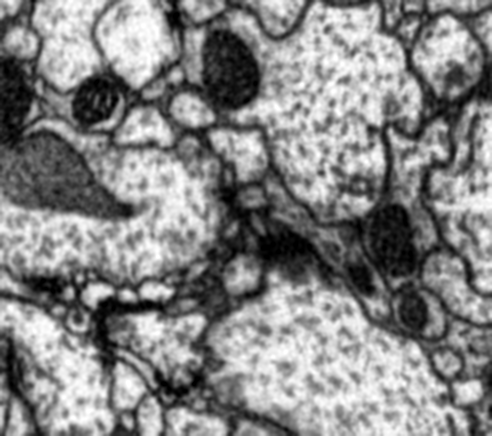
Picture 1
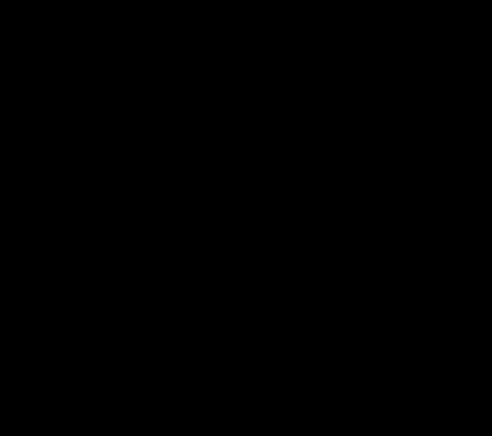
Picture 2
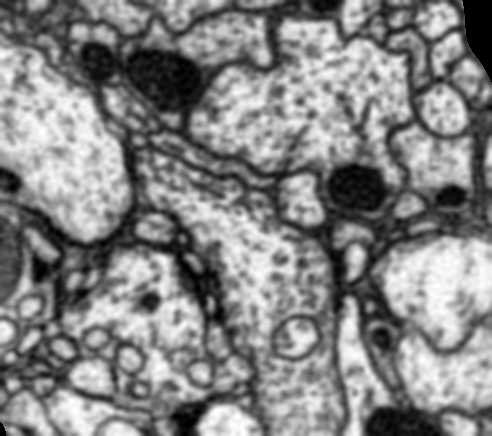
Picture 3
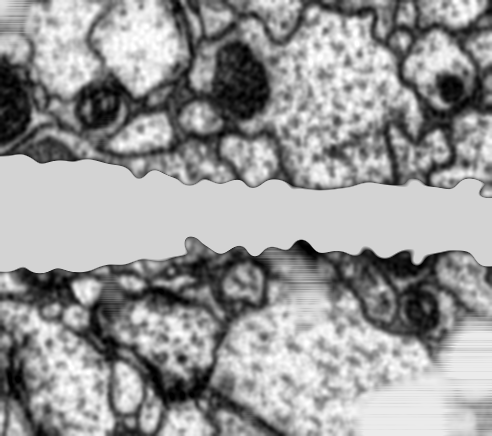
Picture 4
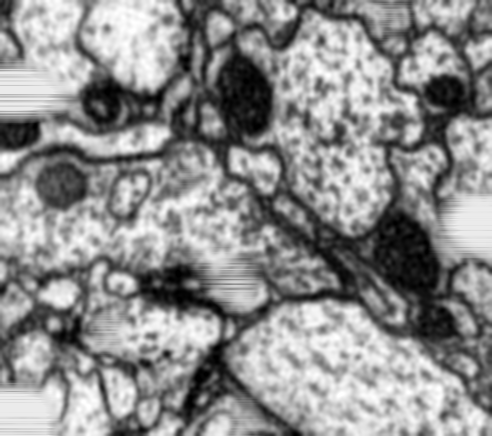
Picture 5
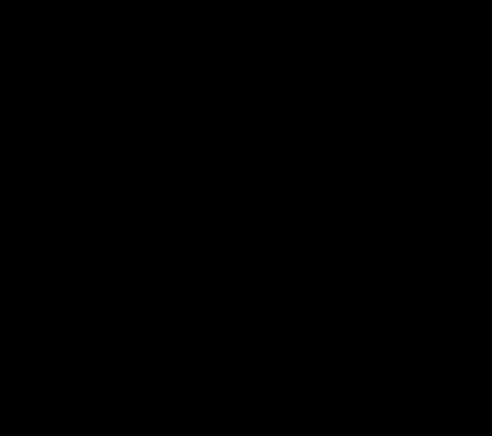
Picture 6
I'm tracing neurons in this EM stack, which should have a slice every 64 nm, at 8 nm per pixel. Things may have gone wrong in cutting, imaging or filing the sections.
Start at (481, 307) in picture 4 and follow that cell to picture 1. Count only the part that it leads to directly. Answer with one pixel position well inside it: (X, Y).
(445, 273)

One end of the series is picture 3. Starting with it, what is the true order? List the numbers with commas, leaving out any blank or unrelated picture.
3, 5, 4, 1

